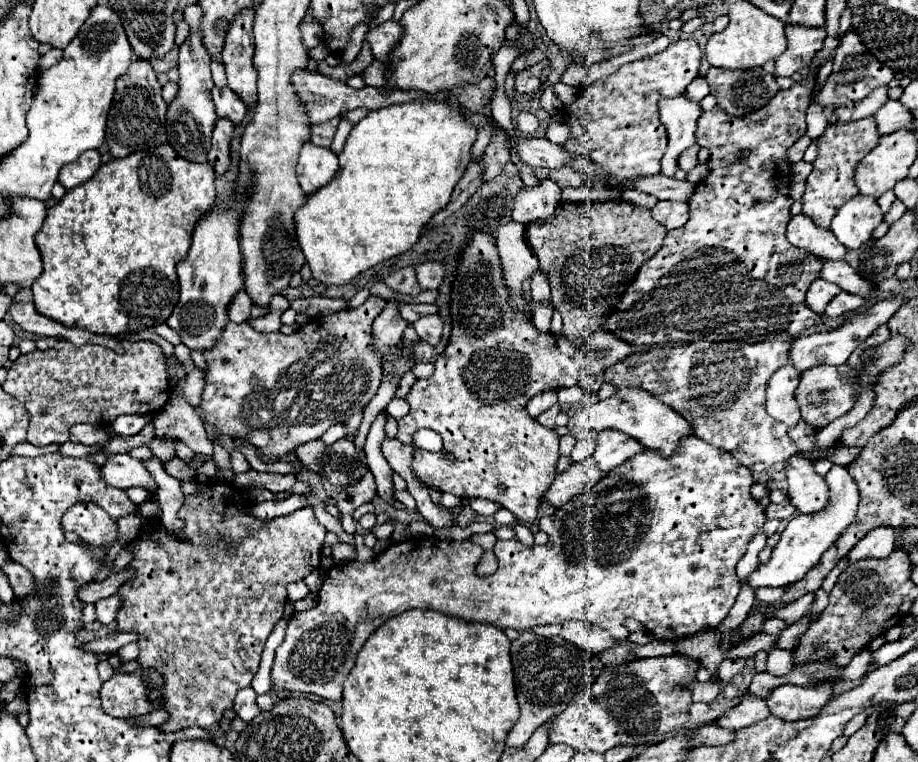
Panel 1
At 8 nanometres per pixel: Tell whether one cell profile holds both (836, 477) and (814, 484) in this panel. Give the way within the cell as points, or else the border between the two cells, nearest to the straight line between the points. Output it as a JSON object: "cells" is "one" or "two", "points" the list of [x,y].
{"cells":"two","points":[[798,514],[813,515],[817,512],[823,511],[825,508],[828,508],[828,505],[830,505],[830,490],[827,481],[825,480],[825,477]]}

